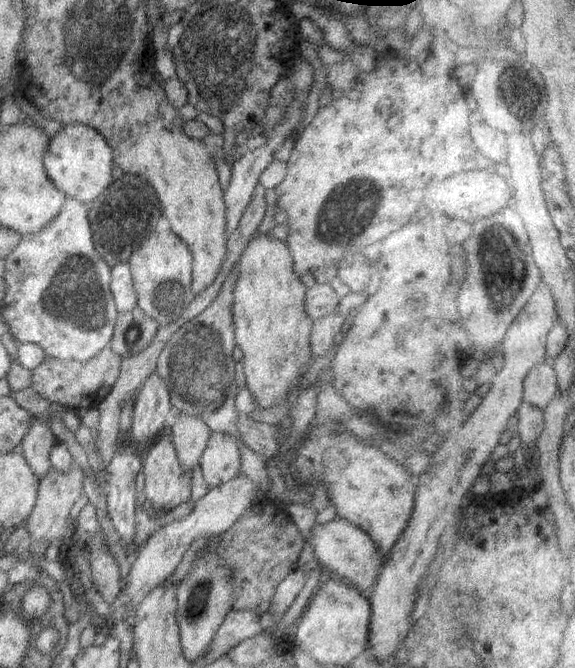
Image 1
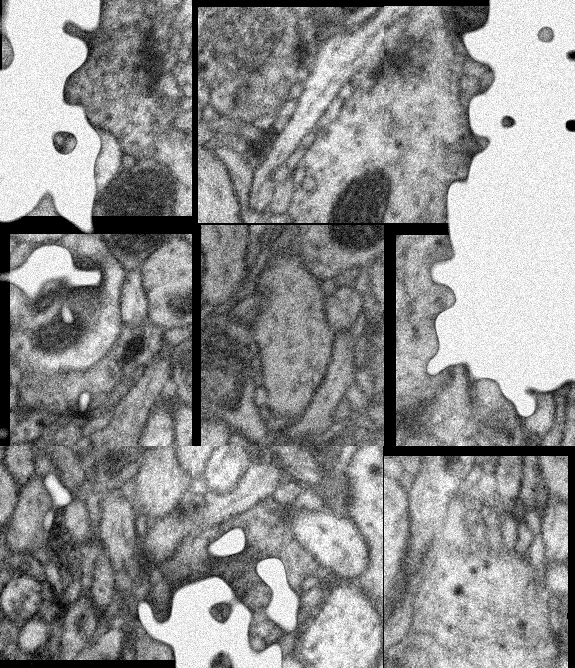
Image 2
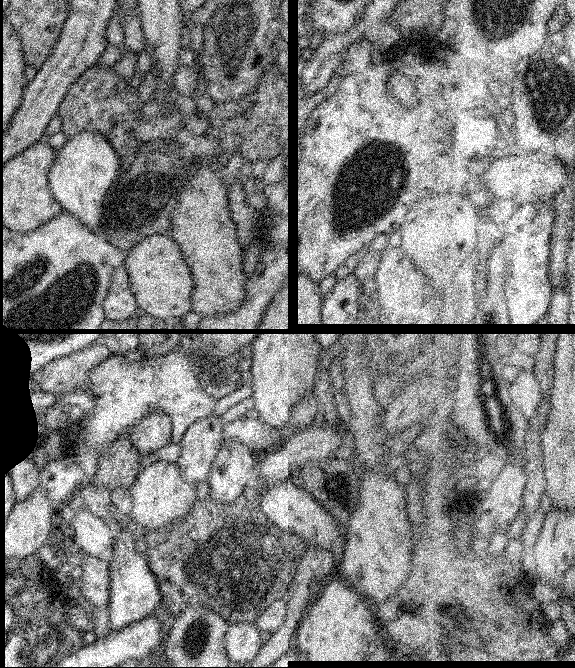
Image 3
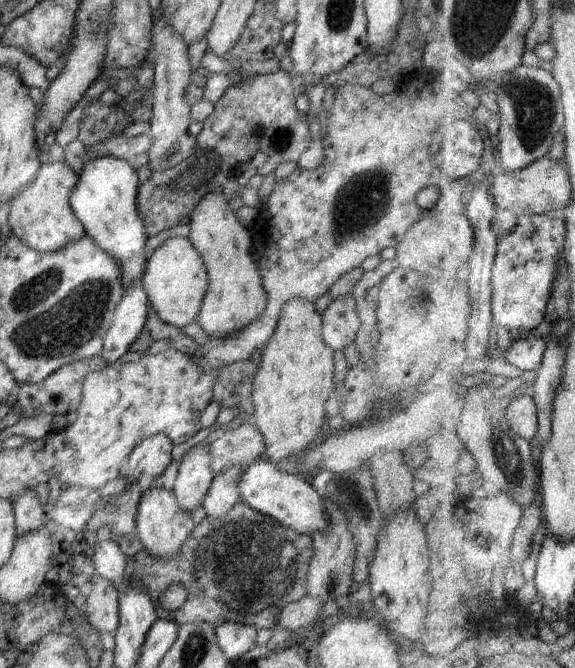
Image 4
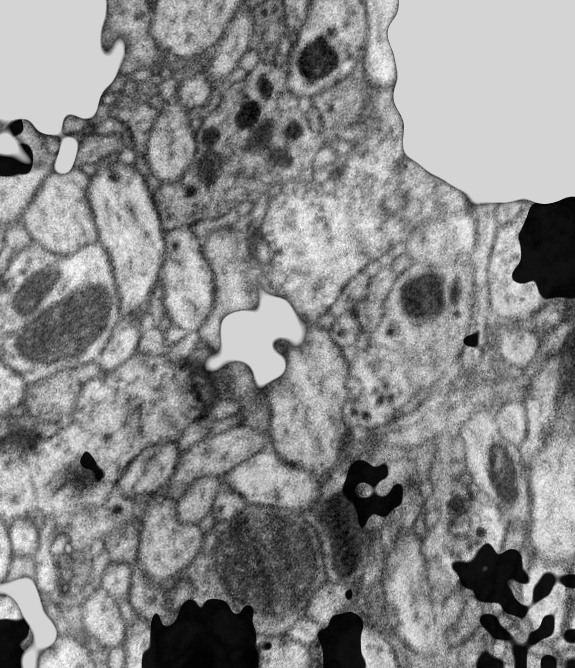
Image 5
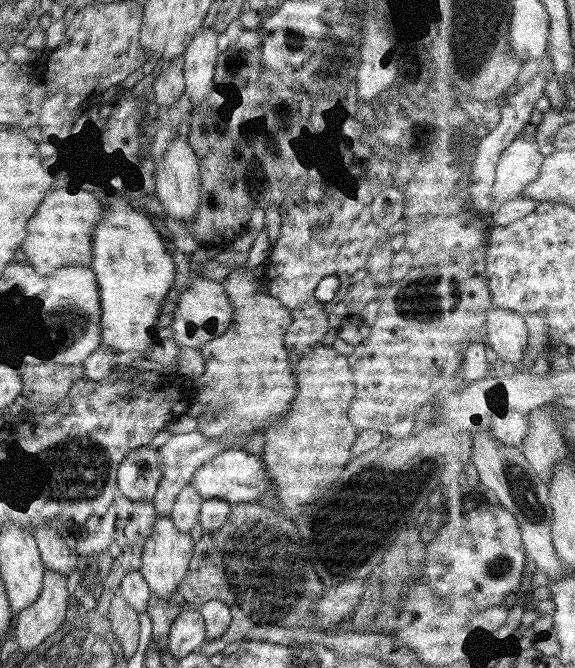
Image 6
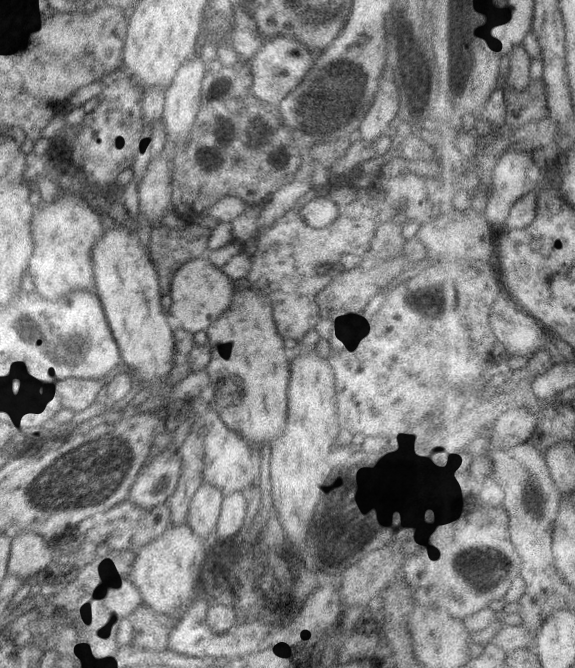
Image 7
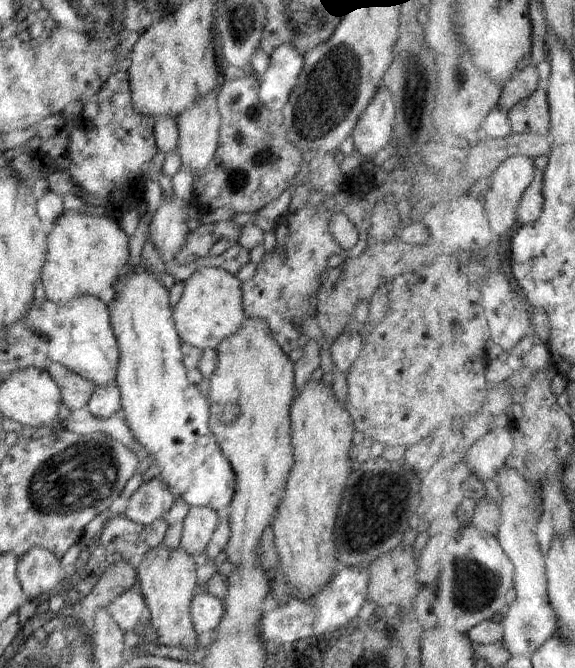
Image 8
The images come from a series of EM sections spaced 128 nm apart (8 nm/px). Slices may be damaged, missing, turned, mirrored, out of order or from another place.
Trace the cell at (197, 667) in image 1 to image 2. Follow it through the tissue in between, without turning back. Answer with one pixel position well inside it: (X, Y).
(262, 622)

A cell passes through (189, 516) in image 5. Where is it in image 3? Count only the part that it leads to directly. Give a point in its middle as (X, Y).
(200, 446)

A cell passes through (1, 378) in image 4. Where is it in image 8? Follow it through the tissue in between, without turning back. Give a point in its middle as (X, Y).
(31, 397)

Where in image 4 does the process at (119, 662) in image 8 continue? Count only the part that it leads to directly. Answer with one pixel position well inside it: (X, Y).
(103, 611)

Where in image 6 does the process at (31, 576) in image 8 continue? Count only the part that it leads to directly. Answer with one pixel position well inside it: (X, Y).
(56, 554)

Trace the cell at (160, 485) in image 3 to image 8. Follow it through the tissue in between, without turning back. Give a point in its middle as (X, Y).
(167, 577)

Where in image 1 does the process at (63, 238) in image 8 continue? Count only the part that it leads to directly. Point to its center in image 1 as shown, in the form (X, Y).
(11, 177)

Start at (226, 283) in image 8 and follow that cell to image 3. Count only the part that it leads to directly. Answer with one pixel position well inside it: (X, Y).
(162, 282)

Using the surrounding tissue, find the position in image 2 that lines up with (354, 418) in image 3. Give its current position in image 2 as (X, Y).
(377, 421)

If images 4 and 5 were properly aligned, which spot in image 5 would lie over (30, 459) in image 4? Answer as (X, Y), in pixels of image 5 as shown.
(19, 469)

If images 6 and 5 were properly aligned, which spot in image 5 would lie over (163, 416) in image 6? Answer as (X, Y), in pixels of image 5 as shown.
(180, 418)

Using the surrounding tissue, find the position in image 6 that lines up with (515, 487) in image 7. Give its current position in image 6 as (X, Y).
(509, 496)

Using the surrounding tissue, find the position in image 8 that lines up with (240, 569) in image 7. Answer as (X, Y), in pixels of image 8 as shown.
(235, 568)

